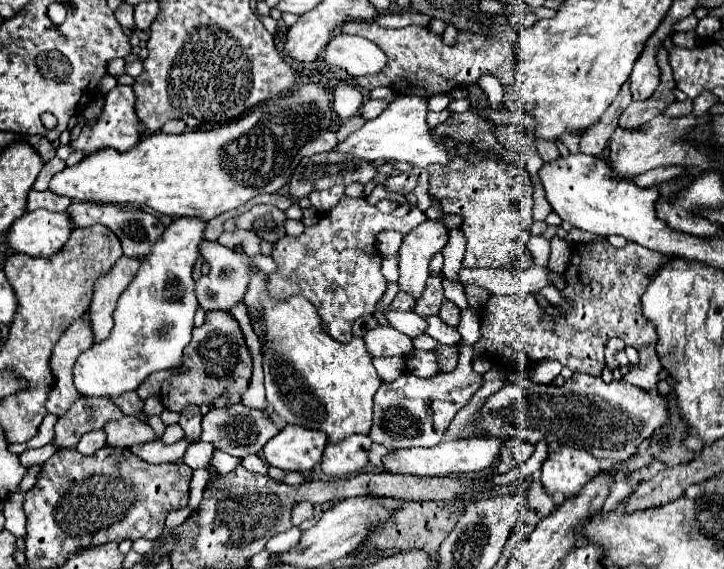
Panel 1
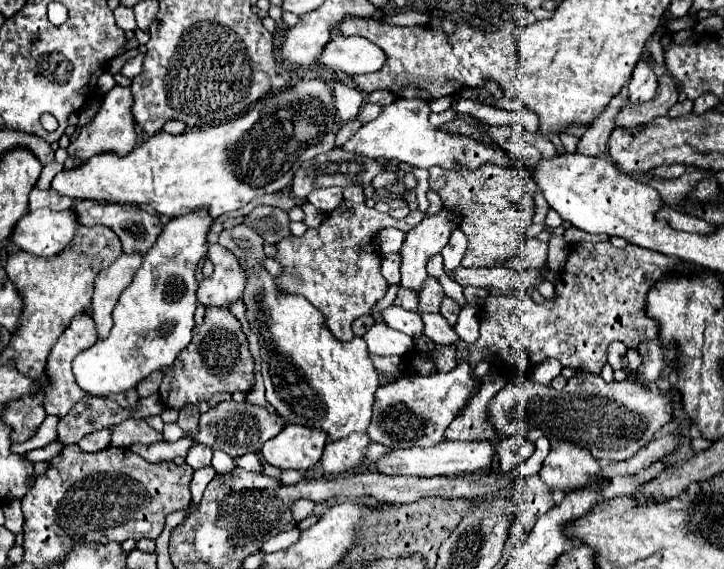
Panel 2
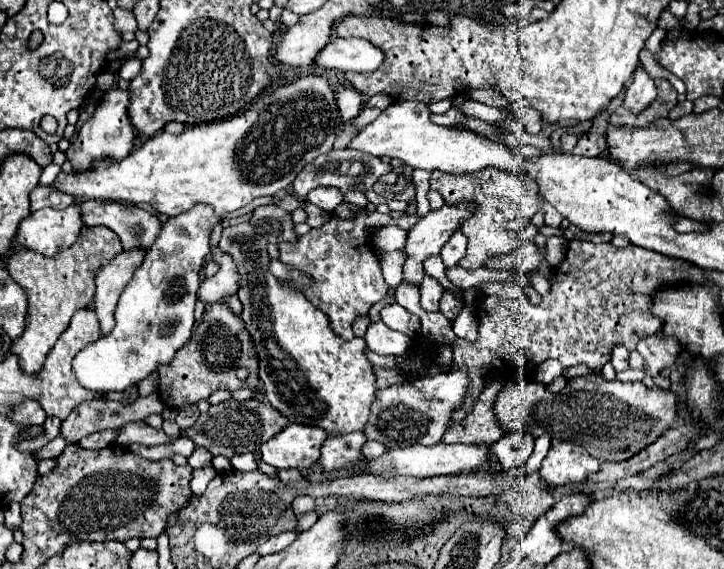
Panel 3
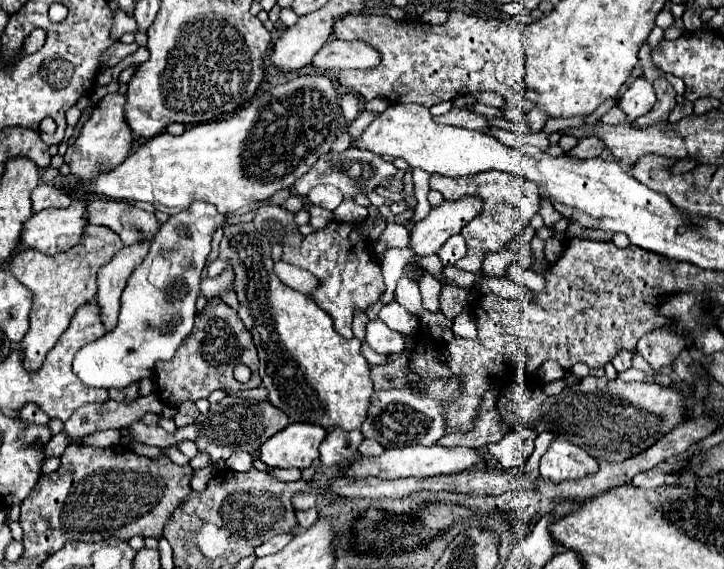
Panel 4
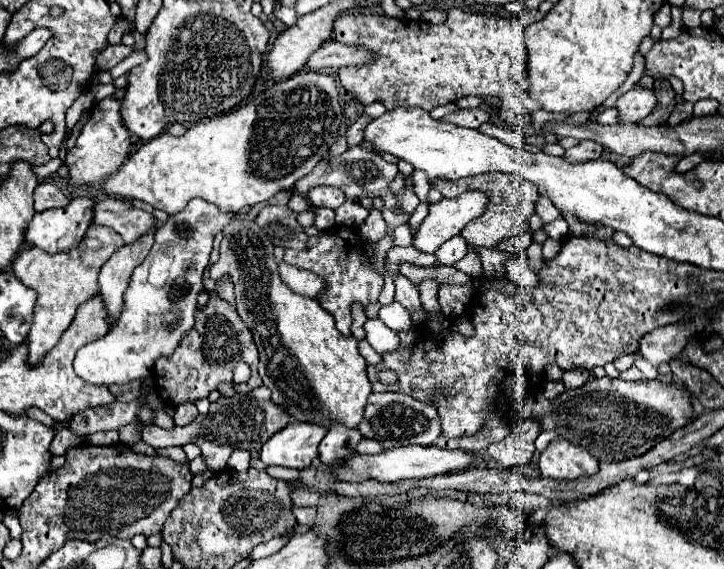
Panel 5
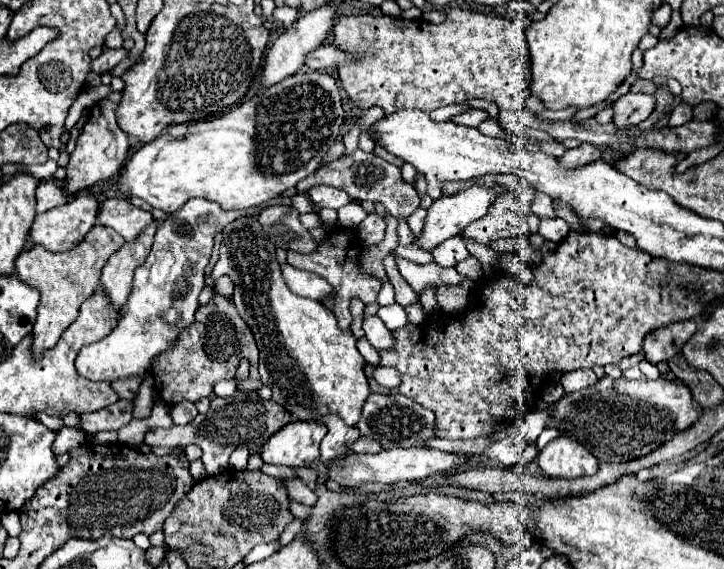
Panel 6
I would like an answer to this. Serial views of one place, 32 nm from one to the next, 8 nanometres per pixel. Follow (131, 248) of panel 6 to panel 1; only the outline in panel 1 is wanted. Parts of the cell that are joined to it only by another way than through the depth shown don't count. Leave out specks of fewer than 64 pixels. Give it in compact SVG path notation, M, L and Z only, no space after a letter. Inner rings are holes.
M122 256L112 272L108 276L102 276L96 282L92 304L90 304L90 322L92 322L92 334L94 334L94 344L104 342L110 336L110 330L114 328L112 314L116 310L116 302L124 288L132 282L140 268L140 260L132 260L128 256Z

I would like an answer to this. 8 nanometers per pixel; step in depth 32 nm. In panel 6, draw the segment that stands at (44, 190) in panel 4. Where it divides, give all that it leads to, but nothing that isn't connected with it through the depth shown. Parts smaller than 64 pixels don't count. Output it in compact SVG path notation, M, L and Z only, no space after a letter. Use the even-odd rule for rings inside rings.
M42 182L36 188L36 212L46 212L56 206L64 206L68 198L64 196L62 188L58 188L54 182Z

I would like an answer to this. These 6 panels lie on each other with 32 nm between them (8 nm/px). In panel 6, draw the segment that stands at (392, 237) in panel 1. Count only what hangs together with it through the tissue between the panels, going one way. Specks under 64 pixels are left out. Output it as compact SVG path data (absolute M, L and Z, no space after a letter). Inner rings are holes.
M356 148L352 154L340 156L340 158L332 160L328 166L316 168L306 180L300 180L296 184L296 190L304 194L312 186L318 186L318 184L336 186L336 188L344 190L352 200L374 200L374 202L378 200L378 202L382 202L386 206L386 210L390 210L390 214L400 218L400 224L397 227L398 242L402 246L410 246L414 242L414 236L406 224L406 218L420 206L420 198L418 198L414 186L402 180L398 166L382 160L380 156L376 156L372 152L364 152L364 150Z

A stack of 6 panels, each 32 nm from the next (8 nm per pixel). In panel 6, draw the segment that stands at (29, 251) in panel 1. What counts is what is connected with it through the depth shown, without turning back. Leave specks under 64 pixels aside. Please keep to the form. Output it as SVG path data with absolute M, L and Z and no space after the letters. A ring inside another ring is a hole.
M76 196L60 208L36 214L28 238L34 244L44 246L48 252L68 252L76 248L96 224L96 208L96 198Z

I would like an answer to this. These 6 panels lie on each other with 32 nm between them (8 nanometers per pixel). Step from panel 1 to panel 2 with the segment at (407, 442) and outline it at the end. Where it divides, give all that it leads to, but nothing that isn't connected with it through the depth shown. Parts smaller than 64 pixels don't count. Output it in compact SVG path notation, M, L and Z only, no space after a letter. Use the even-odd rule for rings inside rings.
M463 359L458 362L458 366L448 372L448 374L430 374L430 376L400 376L392 384L380 386L376 390L376 400L374 400L374 414L372 422L368 426L368 436L372 442L384 444L388 450L396 448L412 448L412 446L436 446L448 428L448 424L456 418L456 412L464 408L468 398L472 396L474 388L478 386L478 378L472 374L470 362Z

